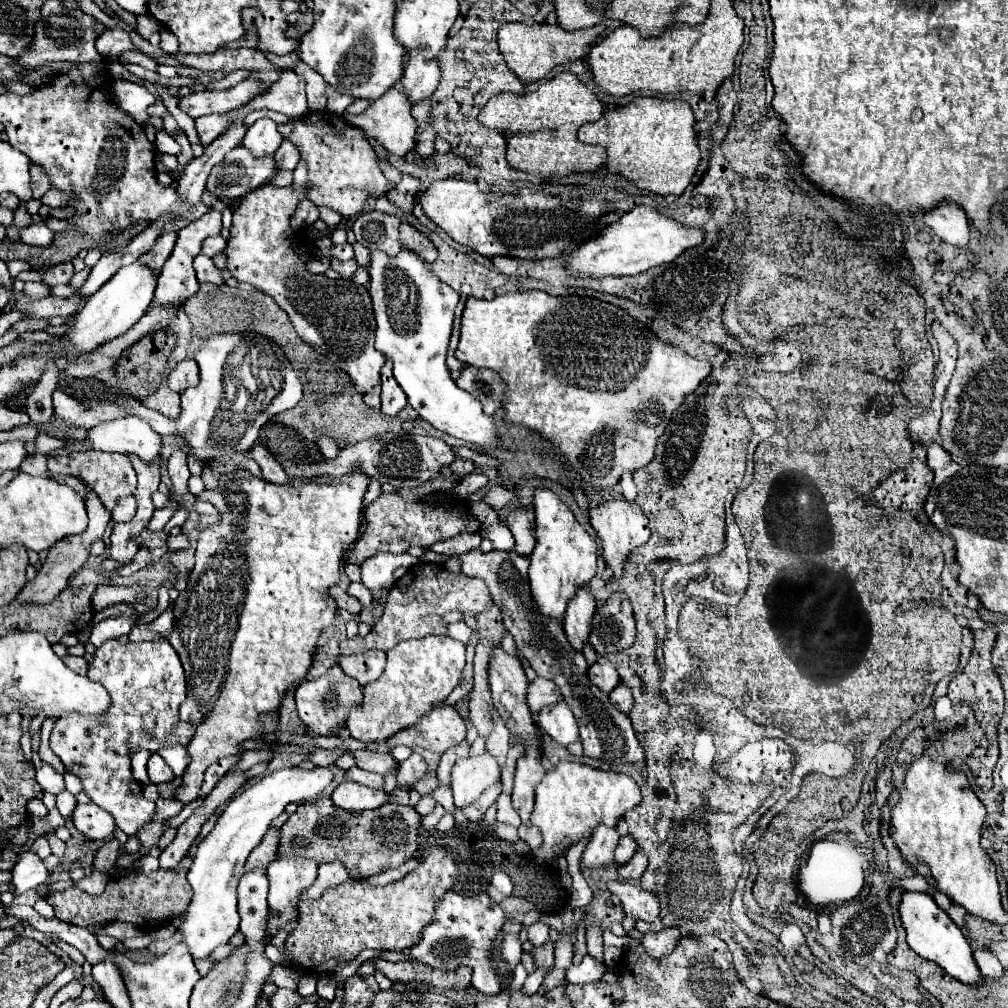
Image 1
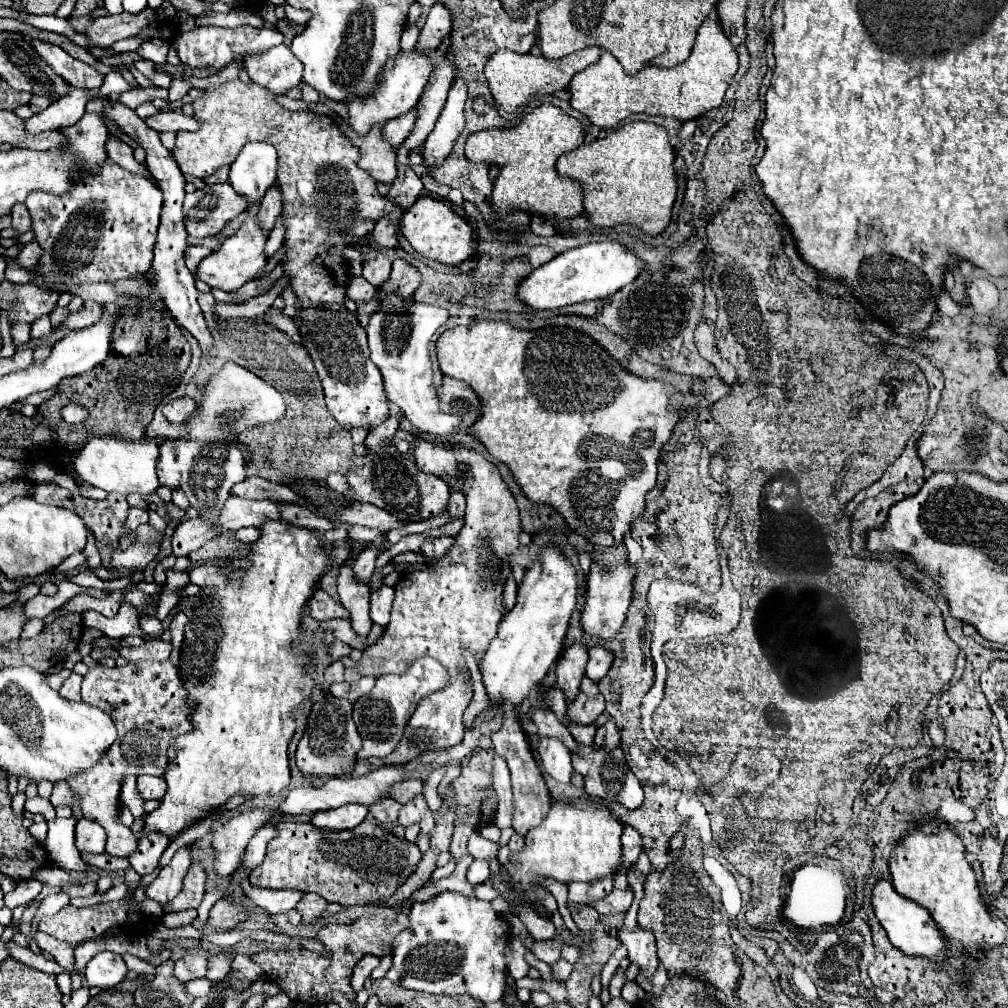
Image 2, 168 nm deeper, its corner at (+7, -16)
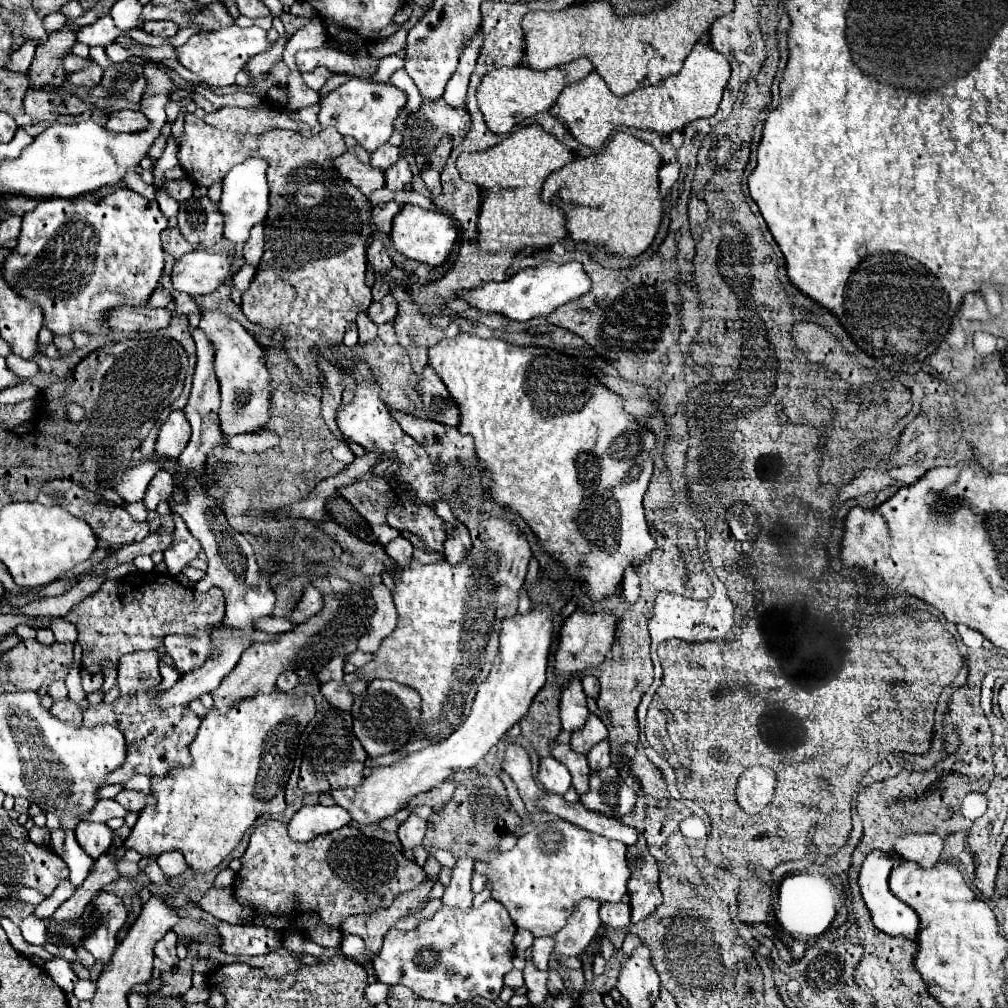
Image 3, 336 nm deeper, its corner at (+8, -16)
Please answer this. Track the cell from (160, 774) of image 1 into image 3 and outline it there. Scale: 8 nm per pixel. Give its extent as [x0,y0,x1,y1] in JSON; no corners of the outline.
[115,790,155,814]

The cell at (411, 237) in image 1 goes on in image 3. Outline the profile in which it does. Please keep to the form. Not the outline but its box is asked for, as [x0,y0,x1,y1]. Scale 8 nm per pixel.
[367,294,397,324]

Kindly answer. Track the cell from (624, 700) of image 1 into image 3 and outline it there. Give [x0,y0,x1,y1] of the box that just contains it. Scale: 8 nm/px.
[587,740,611,772]

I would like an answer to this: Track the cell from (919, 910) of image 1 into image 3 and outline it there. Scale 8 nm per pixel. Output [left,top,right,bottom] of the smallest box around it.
[859,852,919,938]

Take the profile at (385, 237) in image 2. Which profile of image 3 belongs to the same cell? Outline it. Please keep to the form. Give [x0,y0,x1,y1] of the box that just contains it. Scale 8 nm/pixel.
[367,236,393,274]

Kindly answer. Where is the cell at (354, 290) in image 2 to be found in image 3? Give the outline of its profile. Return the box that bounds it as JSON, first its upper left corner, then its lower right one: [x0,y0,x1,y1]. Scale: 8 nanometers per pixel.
[357,314,377,344]

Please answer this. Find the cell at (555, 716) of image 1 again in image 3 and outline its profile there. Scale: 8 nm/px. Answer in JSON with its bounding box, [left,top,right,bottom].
[537,756,571,796]

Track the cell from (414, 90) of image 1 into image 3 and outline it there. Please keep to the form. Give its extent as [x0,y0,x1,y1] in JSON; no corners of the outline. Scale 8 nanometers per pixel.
[371,144,399,172]

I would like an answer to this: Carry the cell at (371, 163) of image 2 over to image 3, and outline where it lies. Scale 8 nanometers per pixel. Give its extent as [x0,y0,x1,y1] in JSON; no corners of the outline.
[333,150,385,196]

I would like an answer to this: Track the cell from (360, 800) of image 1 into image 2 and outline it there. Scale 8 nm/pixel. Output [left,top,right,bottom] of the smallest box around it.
[312,804,368,830]

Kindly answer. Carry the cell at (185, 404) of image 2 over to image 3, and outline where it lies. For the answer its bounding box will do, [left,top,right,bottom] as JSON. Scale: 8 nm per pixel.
[155,410,191,458]

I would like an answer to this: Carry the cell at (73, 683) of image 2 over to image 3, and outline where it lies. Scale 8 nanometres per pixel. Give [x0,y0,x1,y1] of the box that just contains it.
[51,700,83,728]

